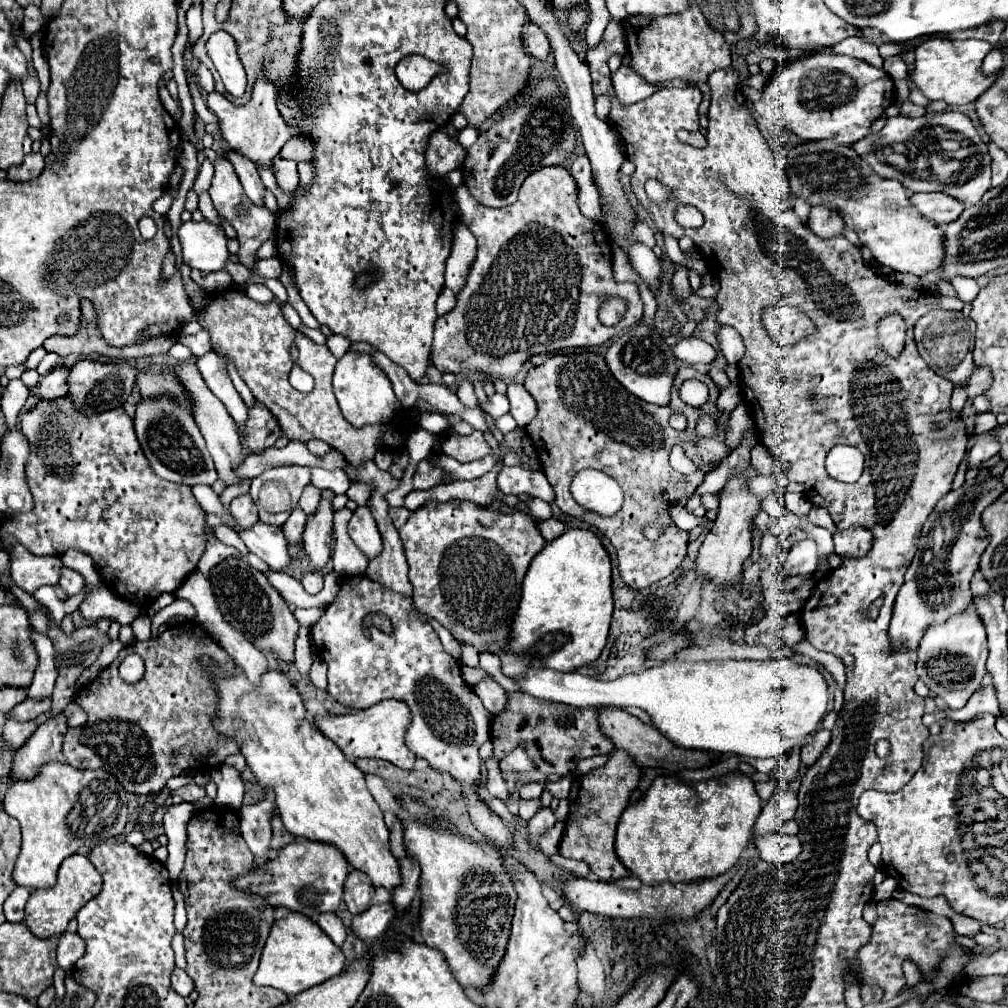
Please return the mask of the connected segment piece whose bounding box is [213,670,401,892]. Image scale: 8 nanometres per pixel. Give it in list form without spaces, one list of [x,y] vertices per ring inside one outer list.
[[[271,670],[267,672],[267,676],[263,676],[263,684],[259,688],[247,684],[243,672],[229,678],[215,676],[213,682],[217,684],[217,694],[221,702],[215,728],[219,728],[221,734],[233,738],[241,746],[241,754],[247,758],[247,766],[253,770],[259,784],[263,788],[271,786],[275,790],[277,810],[285,828],[293,836],[335,846],[345,856],[349,866],[365,872],[371,878],[375,888],[385,888],[387,892],[393,892],[391,888],[401,884],[399,862],[389,850],[389,830],[383,822],[383,812],[379,804],[367,790],[365,774],[351,760],[347,760],[331,740],[321,736],[321,732],[313,728],[313,722],[305,722],[307,716],[303,700],[291,686],[287,676]]]

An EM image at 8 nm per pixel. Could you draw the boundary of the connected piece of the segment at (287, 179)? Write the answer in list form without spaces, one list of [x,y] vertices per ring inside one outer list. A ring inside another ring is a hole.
[[[277,156],[271,164],[275,168],[275,178],[277,178],[277,186],[285,192],[291,194],[299,188],[299,174],[297,174],[297,162],[293,160],[283,160],[281,156]]]

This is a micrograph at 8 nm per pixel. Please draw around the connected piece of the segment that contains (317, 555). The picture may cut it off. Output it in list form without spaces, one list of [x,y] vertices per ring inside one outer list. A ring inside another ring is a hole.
[[[321,498],[319,508],[307,518],[303,532],[305,554],[311,558],[315,570],[323,570],[331,556],[331,534],[333,534],[333,504],[329,498]]]

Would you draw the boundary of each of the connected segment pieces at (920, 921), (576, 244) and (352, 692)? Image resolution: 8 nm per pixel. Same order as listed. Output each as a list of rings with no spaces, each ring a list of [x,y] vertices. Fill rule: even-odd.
[[[881,900],[879,918],[873,924],[873,938],[859,950],[859,982],[879,984],[885,990],[883,1000],[891,1000],[903,988],[903,960],[913,960],[921,968],[921,972],[931,978],[937,972],[939,956],[955,944],[955,932],[949,918],[915,906],[907,906],[899,900]]]
[[[547,166],[547,168],[541,168],[537,172],[533,172],[521,186],[519,190],[519,200],[507,208],[485,208],[481,206],[467,190],[465,184],[461,184],[459,188],[453,190],[453,198],[457,202],[457,212],[459,212],[459,218],[463,224],[469,226],[471,234],[475,236],[477,240],[477,258],[469,270],[469,276],[467,276],[467,284],[465,288],[461,290],[461,294],[457,296],[457,304],[455,308],[443,316],[443,318],[437,318],[435,322],[435,340],[433,340],[433,348],[431,348],[431,364],[439,370],[439,372],[453,372],[453,374],[461,374],[461,372],[471,372],[471,370],[477,370],[477,372],[483,372],[487,374],[489,380],[497,380],[497,378],[513,378],[525,360],[529,360],[531,356],[535,354],[549,354],[549,352],[557,352],[561,348],[571,348],[571,346],[597,346],[597,344],[605,344],[607,340],[611,340],[619,330],[623,328],[629,328],[633,324],[637,324],[643,316],[643,302],[639,298],[639,290],[635,284],[631,282],[625,282],[625,284],[619,284],[613,280],[613,274],[611,274],[611,238],[607,238],[607,234],[603,232],[601,226],[597,224],[591,224],[591,220],[583,220],[583,214],[579,212],[579,206],[577,206],[577,200],[575,200],[575,180],[571,180],[571,174],[567,168],[563,166]],[[601,294],[613,294],[613,296],[619,296],[619,298],[625,298],[627,300],[627,314],[625,318],[617,324],[617,326],[603,326],[597,318],[597,308],[599,308],[599,298]]]
[[[349,576],[343,580],[341,590],[337,594],[337,598],[325,608],[323,616],[311,626],[313,638],[315,638],[315,648],[317,648],[317,656],[329,666],[329,688],[327,692],[341,704],[349,706],[349,708],[369,708],[385,698],[395,698],[395,700],[403,700],[409,710],[411,710],[411,720],[419,720],[419,724],[409,724],[407,728],[407,736],[405,736],[405,744],[407,748],[419,756],[425,758],[431,768],[439,770],[439,772],[447,772],[455,782],[461,784],[461,794],[467,800],[467,812],[469,818],[473,822],[473,826],[489,840],[493,842],[493,846],[501,852],[501,850],[513,850],[515,842],[513,842],[513,834],[507,828],[507,824],[503,824],[503,820],[485,804],[485,800],[479,794],[479,784],[481,784],[481,758],[479,758],[479,748],[483,742],[487,742],[491,736],[491,722],[493,722],[493,714],[485,710],[485,706],[481,704],[479,696],[473,692],[471,686],[467,686],[467,682],[461,676],[461,666],[459,662],[447,654],[441,646],[441,640],[437,636],[437,632],[431,628],[429,622],[421,620],[415,612],[413,612],[413,600],[411,596],[403,596],[399,592],[387,590],[383,584],[367,578],[367,576]],[[371,612],[381,612],[387,614],[391,618],[391,626],[393,626],[393,634],[385,634],[377,628],[369,630],[369,636],[363,634],[361,622],[367,614]]]

